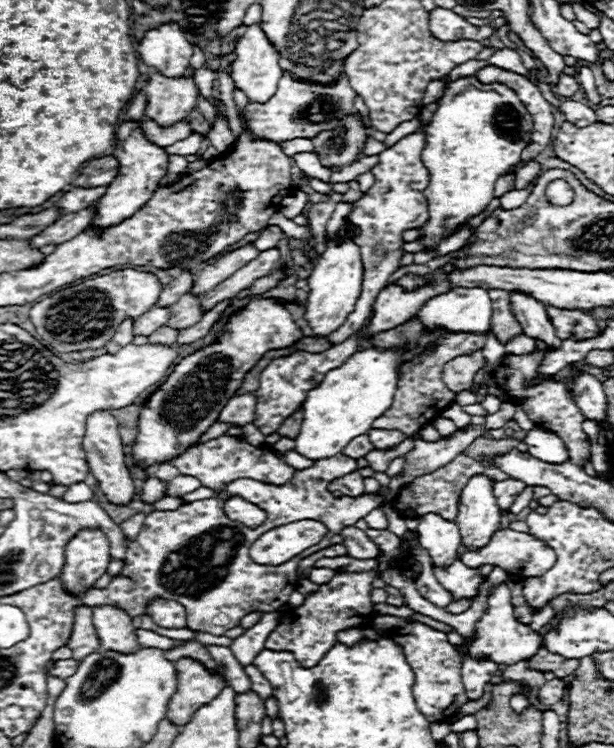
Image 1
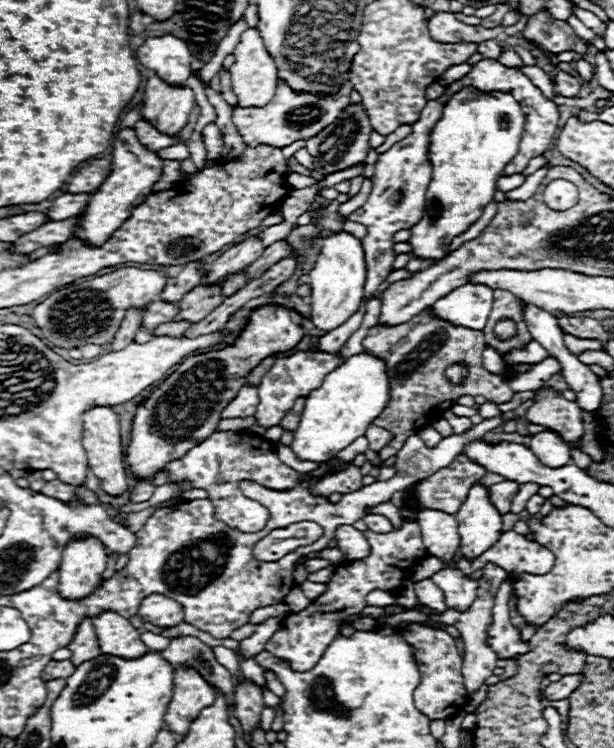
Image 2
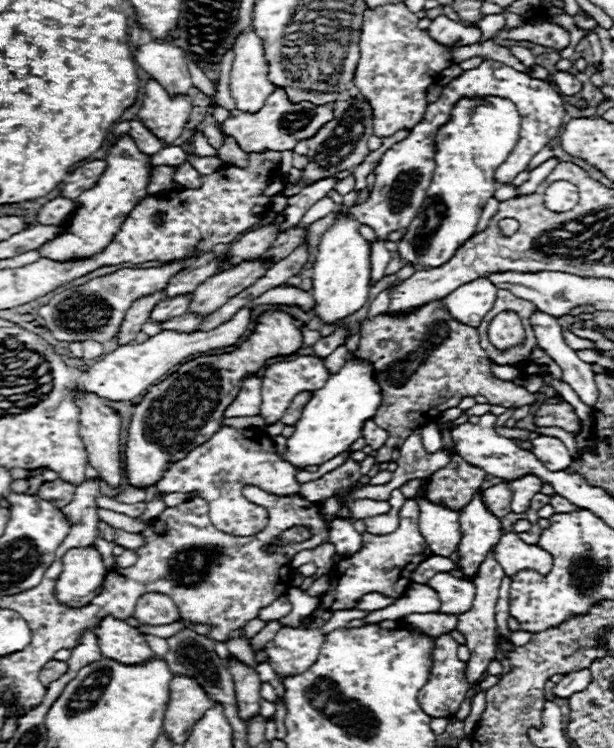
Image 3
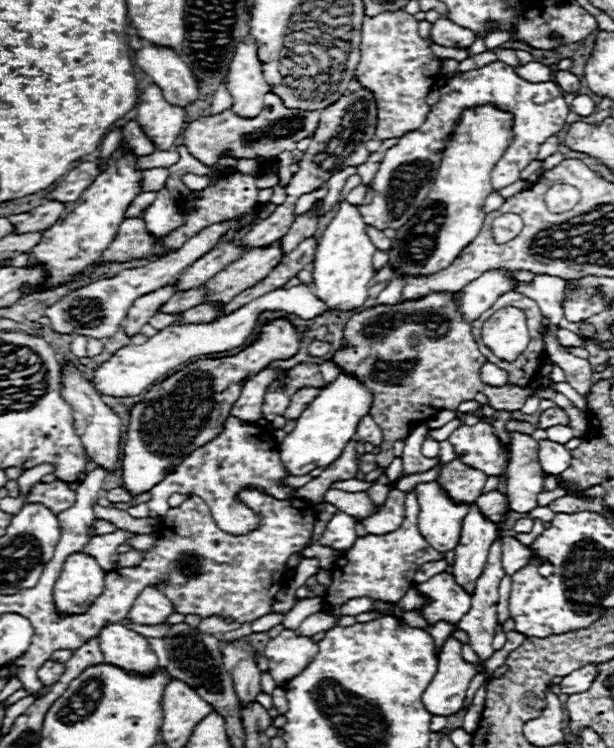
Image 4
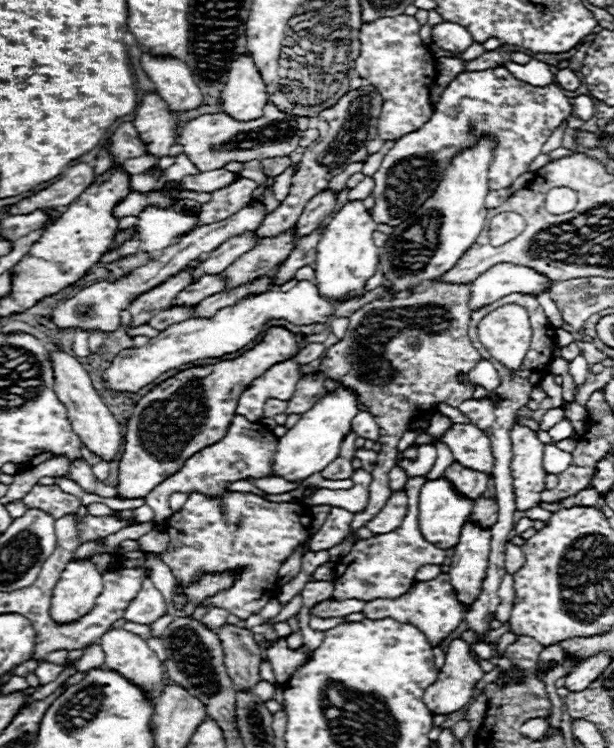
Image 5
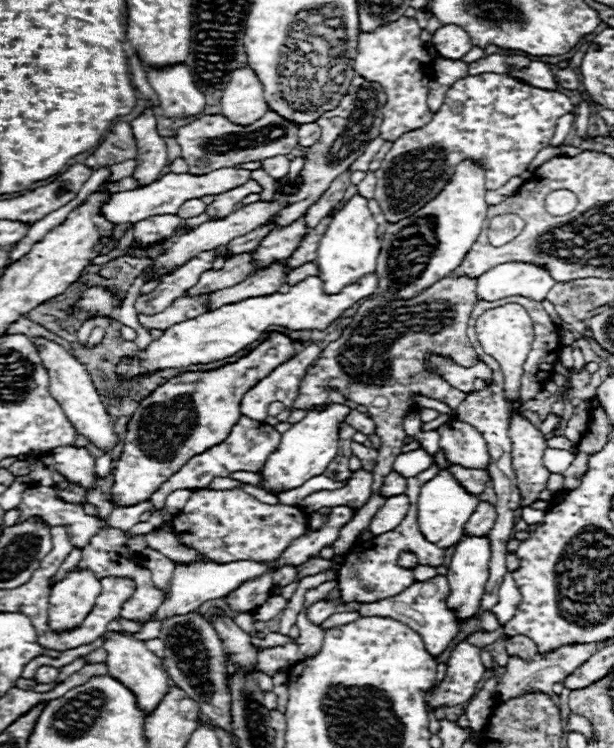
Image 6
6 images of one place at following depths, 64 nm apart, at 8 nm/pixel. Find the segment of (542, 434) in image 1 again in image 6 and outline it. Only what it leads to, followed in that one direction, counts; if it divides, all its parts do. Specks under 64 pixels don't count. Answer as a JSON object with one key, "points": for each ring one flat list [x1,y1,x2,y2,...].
{"points":[[548,448,544,452,544,466,552,474,562,474,570,464,574,462,574,454,568,450,558,450,558,448]]}

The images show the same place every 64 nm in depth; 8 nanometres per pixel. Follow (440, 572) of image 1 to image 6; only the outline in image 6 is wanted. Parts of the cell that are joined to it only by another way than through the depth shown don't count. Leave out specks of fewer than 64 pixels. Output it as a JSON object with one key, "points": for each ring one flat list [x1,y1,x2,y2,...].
{"points":[[434,576,424,582,414,582,410,588,406,588,404,592,400,592,396,596,374,603,360,604,358,614,360,616,390,616,390,618,396,618,398,622,406,622,412,630,418,630,426,650,434,658,438,658,450,646,454,636,460,632,460,620,446,606,448,592,450,592,450,588,448,588,446,576]]}

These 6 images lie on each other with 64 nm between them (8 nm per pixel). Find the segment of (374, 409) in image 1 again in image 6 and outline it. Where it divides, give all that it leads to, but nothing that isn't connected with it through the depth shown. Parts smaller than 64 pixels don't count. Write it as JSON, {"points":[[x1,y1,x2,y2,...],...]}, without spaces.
{"points":[[328,404,324,412,310,410,304,420,300,420,288,432,284,432,278,450,274,450,270,458,266,458,266,466,258,472,262,476,260,488,272,494,280,494,298,488,306,480,322,474,338,454,338,424,344,420,344,414,348,412,350,408,344,404]]}

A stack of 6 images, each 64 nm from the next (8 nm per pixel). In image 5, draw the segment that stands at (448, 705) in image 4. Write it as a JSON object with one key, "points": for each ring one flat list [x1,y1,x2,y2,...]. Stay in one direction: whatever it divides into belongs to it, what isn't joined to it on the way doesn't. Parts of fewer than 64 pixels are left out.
{"points":[[452,640,446,652,446,664,436,682,426,690,424,702,432,714,448,714,464,708,474,698,474,684,484,670,470,656,470,644]]}

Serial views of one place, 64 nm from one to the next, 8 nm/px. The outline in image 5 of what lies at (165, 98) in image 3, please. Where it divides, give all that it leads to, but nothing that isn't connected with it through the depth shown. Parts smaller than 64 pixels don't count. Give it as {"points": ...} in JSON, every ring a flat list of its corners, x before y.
{"points":[[146,94,142,98,134,126,148,154,158,158,168,156,168,150,176,140,176,114,168,110,158,94]]}

